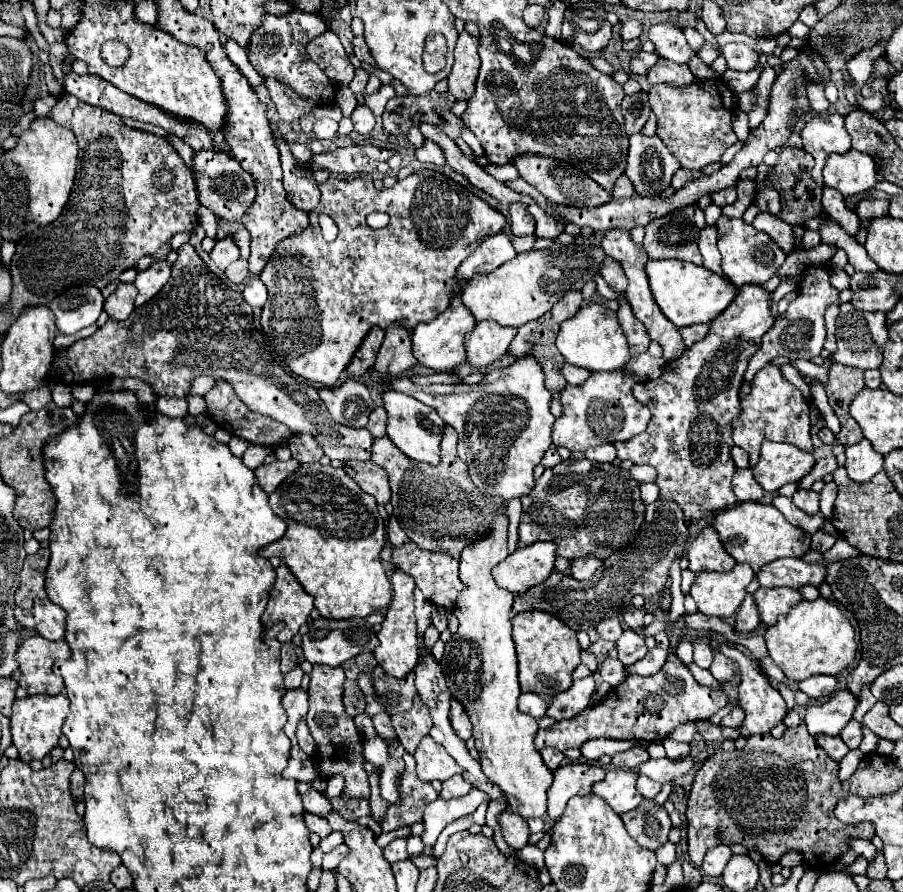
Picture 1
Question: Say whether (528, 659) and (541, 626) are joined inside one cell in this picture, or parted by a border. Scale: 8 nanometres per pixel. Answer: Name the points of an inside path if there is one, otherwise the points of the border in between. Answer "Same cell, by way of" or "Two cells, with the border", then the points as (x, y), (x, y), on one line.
Same cell, by way of (521, 637)

